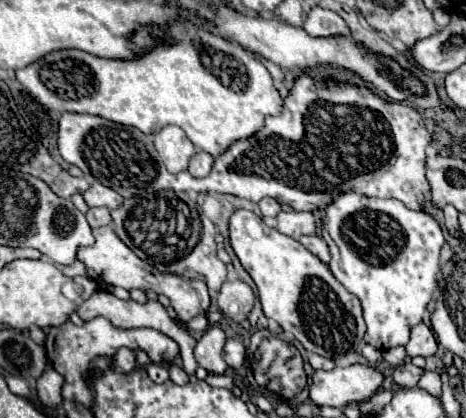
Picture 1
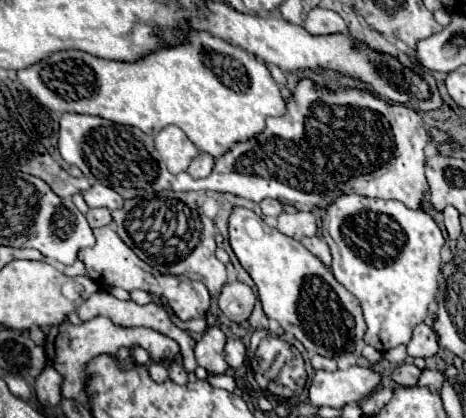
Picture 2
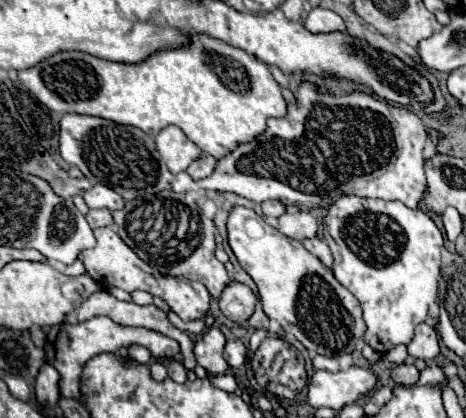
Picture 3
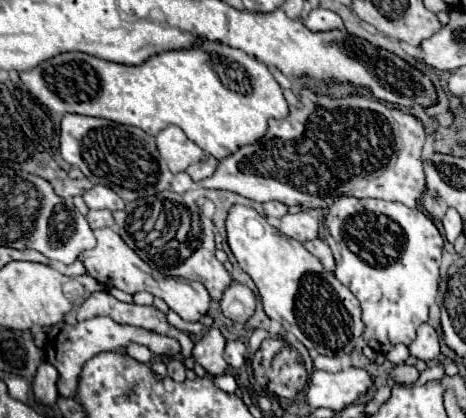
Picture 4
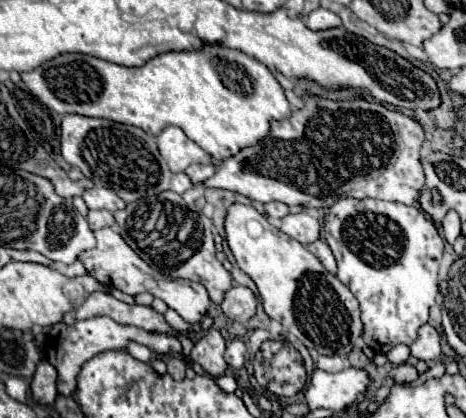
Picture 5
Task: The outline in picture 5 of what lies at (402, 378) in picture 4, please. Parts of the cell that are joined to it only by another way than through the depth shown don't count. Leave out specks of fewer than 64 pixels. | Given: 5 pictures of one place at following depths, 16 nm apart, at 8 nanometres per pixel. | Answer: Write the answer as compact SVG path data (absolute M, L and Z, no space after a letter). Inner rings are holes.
M400 364L390 370L390 378L392 378L394 382L398 382L398 384L406 384L406 382L416 380L416 378L418 378L418 372L416 372L416 368L410 366L410 364Z

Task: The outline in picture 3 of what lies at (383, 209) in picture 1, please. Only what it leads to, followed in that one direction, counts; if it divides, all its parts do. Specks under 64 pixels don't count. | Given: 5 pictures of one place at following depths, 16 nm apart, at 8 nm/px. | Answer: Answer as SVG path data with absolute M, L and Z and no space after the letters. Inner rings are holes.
M340 196L328 208L324 218L324 240L328 242L334 256L336 280L344 284L362 306L362 318L366 324L364 342L380 354L386 354L398 344L410 344L416 326L428 318L428 308L436 300L438 292L440 252L444 238L434 220L426 212L408 208L402 202Z

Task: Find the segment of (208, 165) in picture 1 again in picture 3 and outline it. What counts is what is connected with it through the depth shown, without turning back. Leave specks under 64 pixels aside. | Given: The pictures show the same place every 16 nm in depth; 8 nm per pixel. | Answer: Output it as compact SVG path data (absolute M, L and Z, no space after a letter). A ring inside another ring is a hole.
M204 156L204 158L200 158L200 160L196 160L196 162L192 162L190 166L188 166L188 174L194 178L194 180L200 180L200 178L206 178L206 176L210 176L212 172L214 172L214 166L216 166L216 158L214 156Z

